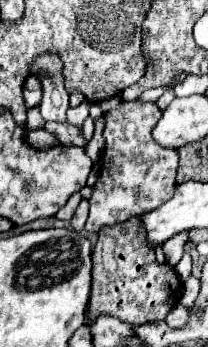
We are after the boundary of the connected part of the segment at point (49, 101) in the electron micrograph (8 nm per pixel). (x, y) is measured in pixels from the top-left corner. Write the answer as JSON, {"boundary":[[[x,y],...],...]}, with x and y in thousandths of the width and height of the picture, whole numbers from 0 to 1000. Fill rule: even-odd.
{"boundary":[[[202,153],[144,182],[144,216],[192,228],[202,291],[192,326],[221,349],[317,349],[327,262],[308,256],[298,176],[269,153]]]}

